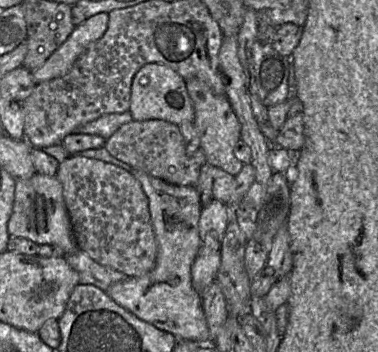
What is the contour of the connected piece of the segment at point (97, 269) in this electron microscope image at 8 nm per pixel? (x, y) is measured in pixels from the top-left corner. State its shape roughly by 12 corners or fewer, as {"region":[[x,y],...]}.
{"region":[[85,252],[64,256],[79,274],[79,284],[106,291],[128,278]]}

